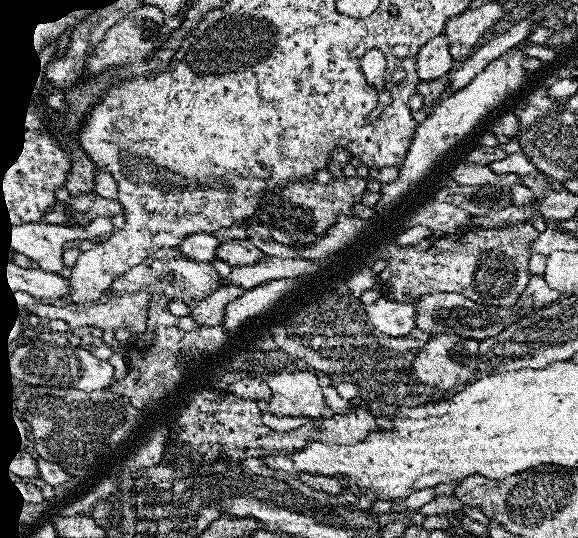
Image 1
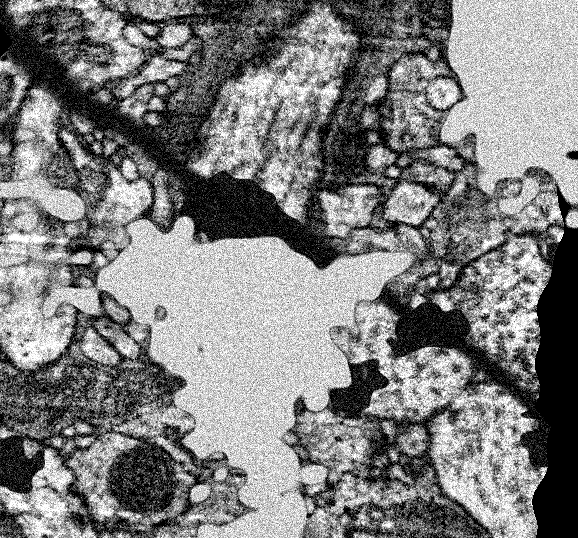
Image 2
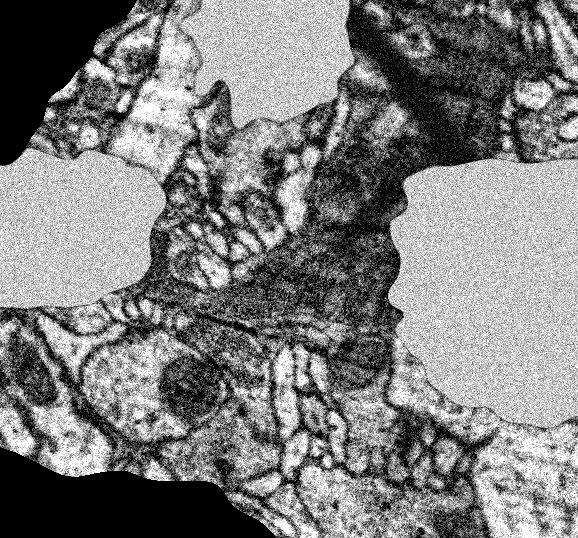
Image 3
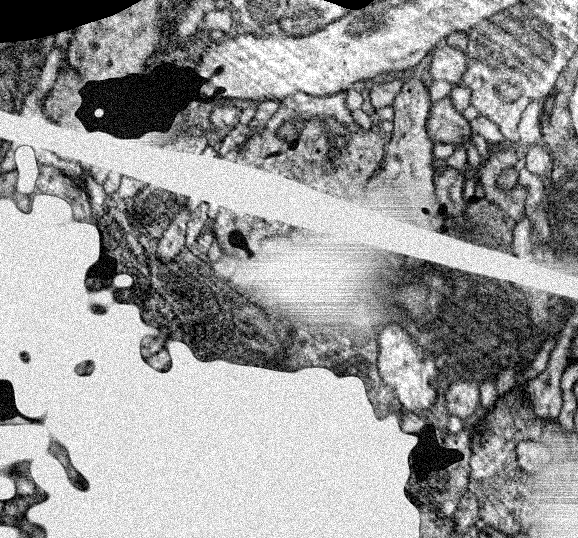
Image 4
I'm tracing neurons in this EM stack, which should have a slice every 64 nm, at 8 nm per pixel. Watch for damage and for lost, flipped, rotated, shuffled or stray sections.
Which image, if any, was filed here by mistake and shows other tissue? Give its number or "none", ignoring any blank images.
1

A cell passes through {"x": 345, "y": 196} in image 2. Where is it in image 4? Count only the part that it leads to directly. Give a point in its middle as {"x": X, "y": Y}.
{"x": 414, "y": 375}

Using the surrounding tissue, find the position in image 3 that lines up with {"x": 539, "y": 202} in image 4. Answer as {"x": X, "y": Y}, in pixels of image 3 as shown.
{"x": 385, "y": 18}

